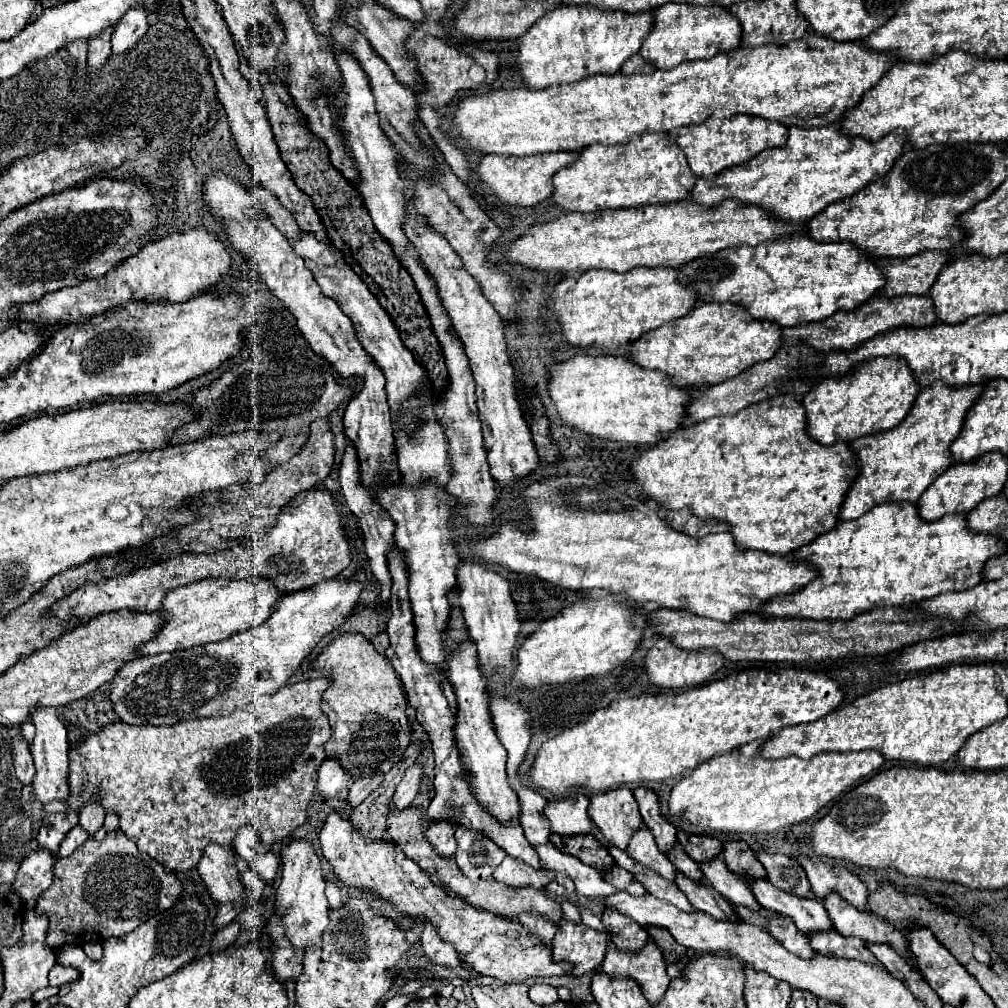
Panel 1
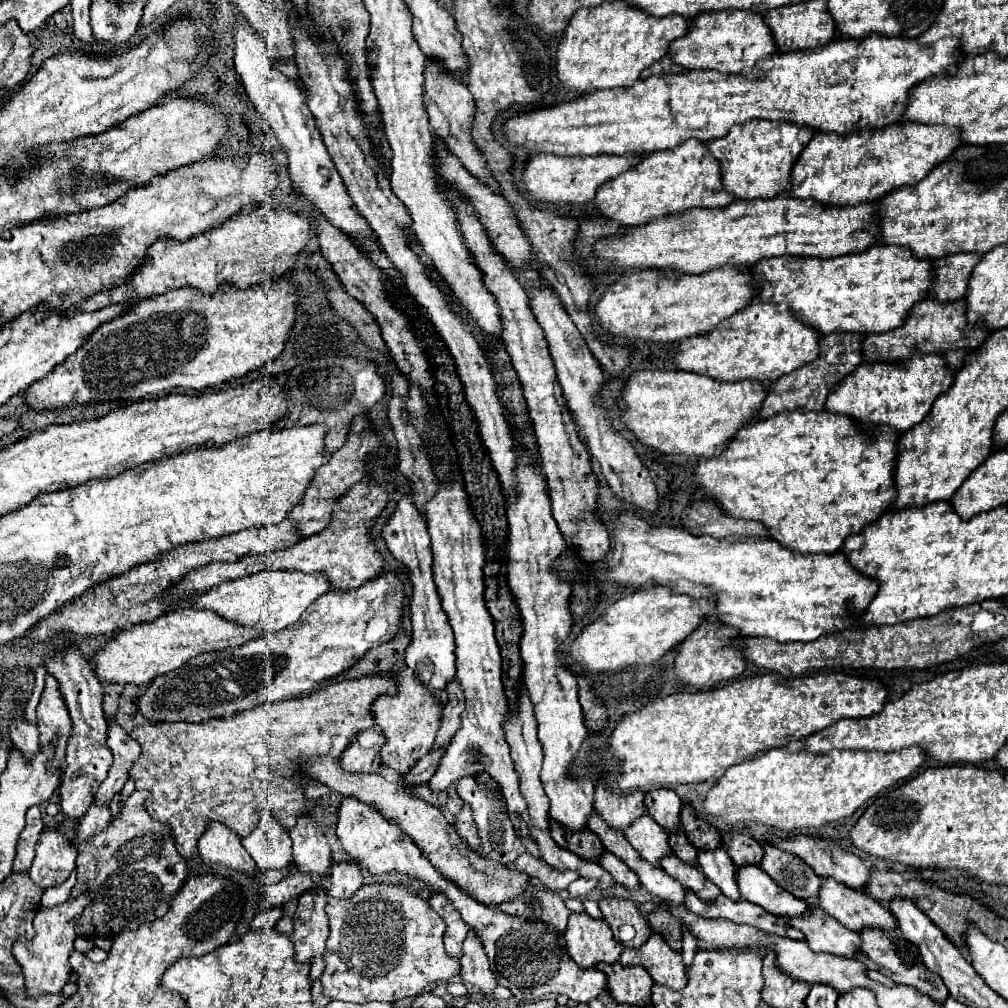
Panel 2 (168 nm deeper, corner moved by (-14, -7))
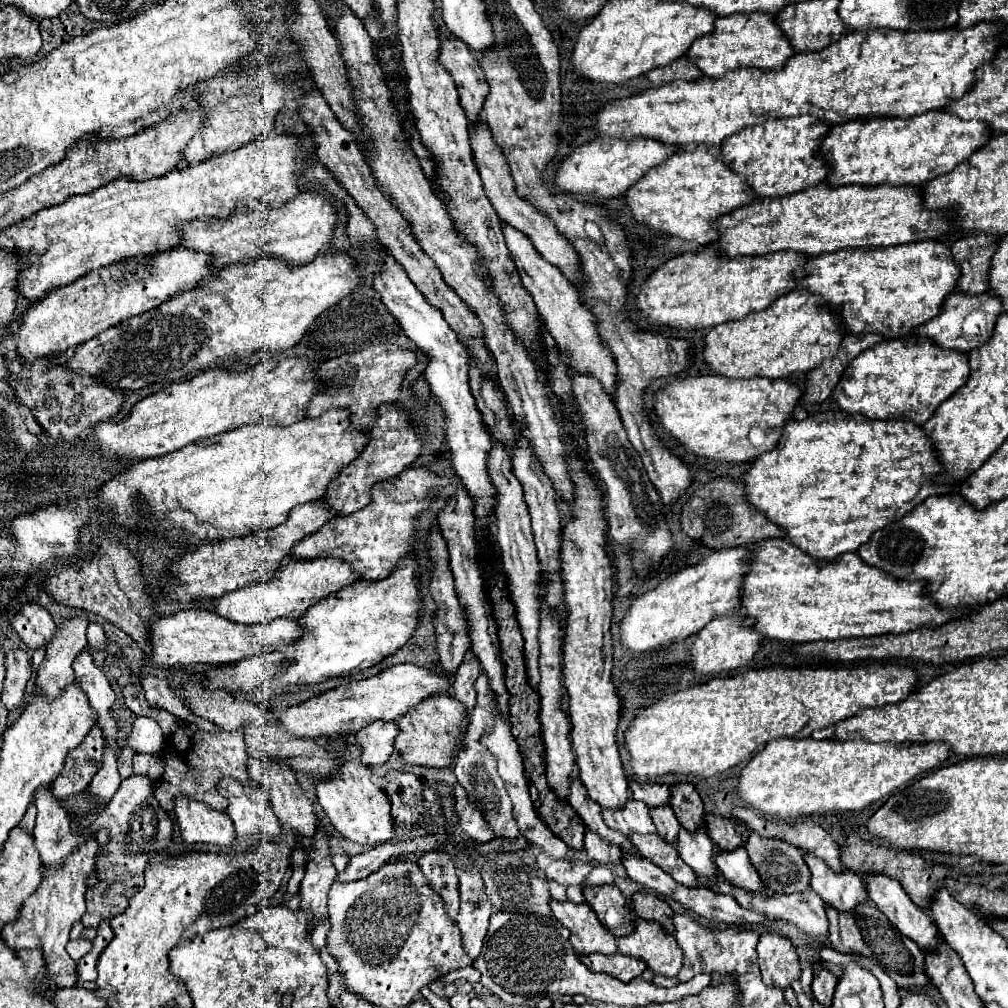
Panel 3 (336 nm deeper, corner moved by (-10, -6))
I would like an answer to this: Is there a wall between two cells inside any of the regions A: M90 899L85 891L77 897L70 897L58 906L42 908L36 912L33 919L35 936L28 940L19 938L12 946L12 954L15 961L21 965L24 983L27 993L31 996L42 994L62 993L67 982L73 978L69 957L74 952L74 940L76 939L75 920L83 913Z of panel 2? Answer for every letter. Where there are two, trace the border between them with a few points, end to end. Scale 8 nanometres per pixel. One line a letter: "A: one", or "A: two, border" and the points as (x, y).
A: one

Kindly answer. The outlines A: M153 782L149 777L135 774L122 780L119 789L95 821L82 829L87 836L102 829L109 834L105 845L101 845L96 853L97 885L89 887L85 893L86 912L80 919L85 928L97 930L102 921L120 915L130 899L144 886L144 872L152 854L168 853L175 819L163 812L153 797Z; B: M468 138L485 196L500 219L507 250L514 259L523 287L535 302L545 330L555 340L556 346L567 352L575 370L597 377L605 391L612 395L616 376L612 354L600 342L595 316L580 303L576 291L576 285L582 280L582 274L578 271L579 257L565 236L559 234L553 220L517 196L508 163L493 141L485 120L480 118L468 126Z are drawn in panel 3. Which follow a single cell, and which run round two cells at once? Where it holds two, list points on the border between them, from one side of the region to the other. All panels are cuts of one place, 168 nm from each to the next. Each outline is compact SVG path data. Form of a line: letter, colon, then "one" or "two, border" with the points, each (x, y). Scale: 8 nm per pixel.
A: one
B: two, border (500, 221), (508, 222), (520, 230), (531, 241), (534, 248), (575, 285)

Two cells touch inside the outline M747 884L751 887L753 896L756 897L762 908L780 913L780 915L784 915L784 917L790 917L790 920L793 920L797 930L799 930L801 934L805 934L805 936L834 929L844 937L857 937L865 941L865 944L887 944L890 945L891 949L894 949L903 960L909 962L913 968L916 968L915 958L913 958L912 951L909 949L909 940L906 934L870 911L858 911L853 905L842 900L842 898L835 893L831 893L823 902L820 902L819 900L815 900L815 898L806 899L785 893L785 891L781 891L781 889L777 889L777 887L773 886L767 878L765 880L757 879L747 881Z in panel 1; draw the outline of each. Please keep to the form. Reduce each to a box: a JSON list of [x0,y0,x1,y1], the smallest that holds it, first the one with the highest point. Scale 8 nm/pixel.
[[747,878,834,936],[822,893,916,968]]

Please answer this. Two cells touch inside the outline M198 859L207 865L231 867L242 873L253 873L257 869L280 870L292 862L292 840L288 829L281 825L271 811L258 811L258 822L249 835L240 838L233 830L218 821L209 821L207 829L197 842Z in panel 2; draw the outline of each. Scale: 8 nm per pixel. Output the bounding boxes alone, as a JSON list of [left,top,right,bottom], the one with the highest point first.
[[240,811,292,870],[197,821,257,874]]

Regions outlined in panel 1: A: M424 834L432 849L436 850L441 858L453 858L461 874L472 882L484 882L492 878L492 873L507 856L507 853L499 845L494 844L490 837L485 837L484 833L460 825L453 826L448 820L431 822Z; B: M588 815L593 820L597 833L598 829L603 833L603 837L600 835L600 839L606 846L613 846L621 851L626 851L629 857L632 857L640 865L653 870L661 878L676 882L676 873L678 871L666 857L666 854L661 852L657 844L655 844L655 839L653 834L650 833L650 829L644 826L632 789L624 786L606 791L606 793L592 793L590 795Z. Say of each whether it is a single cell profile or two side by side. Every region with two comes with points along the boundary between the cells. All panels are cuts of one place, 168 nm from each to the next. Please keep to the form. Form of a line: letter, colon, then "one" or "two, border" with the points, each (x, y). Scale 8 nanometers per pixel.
A: two, border (456, 826), (453, 834), (456, 842), (453, 857)
B: two, border (644, 826), (641, 826), (630, 837), (626, 850)

